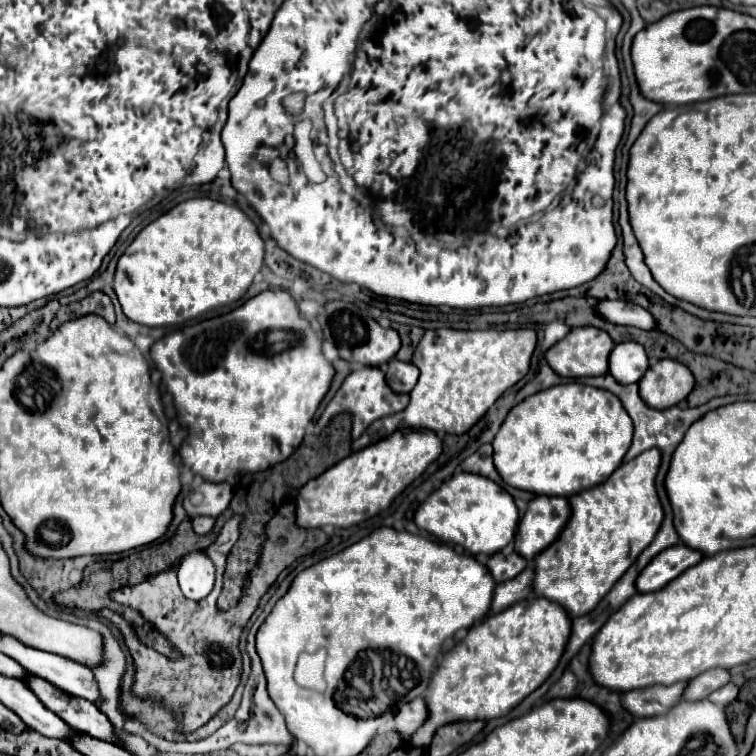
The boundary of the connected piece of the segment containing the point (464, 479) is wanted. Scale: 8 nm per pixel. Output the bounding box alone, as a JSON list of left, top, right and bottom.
[414,473,520,555]

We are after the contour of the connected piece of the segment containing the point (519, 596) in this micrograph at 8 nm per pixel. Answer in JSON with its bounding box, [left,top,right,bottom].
[492,567,532,613]

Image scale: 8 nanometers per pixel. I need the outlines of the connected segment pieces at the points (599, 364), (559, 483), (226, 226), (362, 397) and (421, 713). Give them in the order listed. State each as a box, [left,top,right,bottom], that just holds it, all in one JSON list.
[[546,327,612,377],[494,385,632,497],[114,199,264,327],[314,367,410,439],[394,697,426,737]]

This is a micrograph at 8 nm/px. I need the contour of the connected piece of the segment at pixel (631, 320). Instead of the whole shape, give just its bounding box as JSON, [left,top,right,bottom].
[594,299,654,329]

